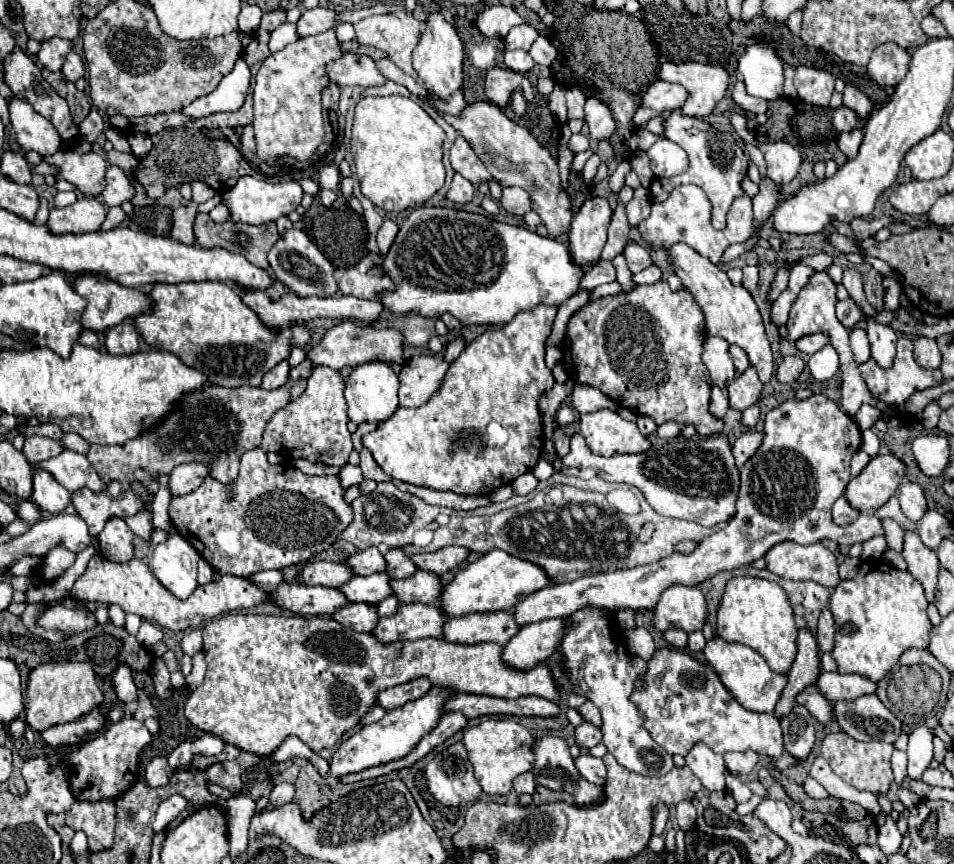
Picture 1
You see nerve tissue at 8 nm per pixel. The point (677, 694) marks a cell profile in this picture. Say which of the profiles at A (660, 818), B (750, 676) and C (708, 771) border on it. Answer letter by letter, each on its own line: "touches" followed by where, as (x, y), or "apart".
A: apart
B: touches (732, 694)
C: touches (707, 746)

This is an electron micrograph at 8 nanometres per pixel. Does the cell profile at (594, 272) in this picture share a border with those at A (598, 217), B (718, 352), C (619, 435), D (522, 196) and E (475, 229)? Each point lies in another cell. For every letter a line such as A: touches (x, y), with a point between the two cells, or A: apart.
A: touches (591, 263)
B: apart
C: apart
D: apart
E: touches (581, 279)

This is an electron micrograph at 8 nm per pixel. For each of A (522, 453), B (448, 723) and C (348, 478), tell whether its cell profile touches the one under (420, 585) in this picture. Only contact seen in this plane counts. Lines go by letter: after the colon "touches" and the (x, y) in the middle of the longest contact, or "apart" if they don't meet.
A: apart
B: apart
C: apart

